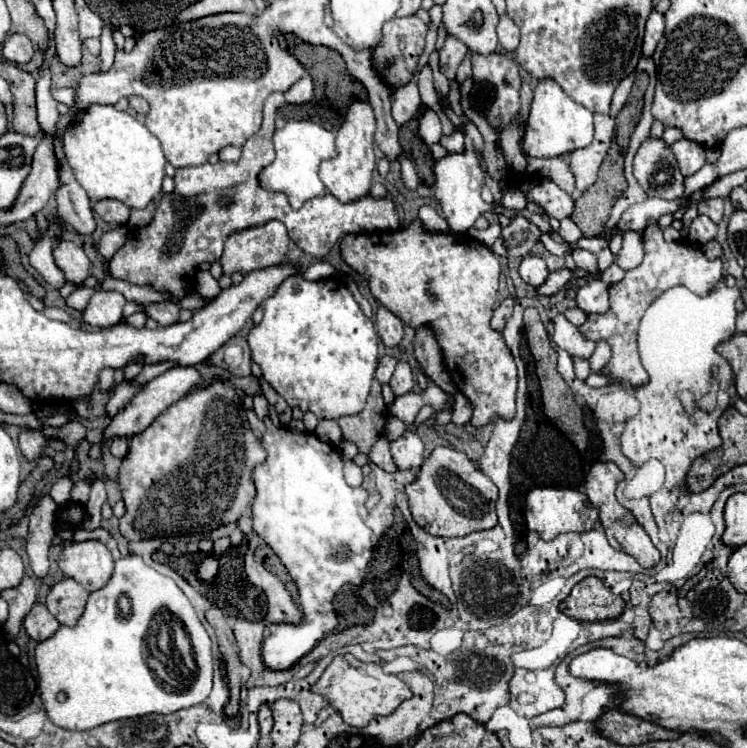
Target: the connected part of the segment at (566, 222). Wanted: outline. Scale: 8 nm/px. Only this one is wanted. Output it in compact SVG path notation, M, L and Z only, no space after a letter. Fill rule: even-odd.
M564 218L562 222L560 222L560 236L568 242L568 244L576 244L576 242L581 238L582 233L578 230L578 227L570 218Z

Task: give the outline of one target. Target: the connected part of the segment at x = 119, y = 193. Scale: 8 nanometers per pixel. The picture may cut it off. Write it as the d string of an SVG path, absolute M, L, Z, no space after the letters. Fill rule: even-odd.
M90 106L88 112L76 114L74 122L66 128L62 146L76 180L92 202L114 198L130 208L142 210L162 196L166 158L160 140L132 114L114 106Z

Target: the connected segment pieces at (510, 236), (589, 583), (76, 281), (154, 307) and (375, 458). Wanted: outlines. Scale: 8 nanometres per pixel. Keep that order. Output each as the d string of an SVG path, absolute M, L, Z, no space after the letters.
M518 216L518 218L512 220L512 224L508 224L502 230L502 236L492 244L490 250L496 256L522 258L538 242L538 236L540 236L540 228Z
M590 576L578 582L570 596L560 602L560 612L582 622L616 620L626 608L620 596L614 596L598 578Z
M64 240L56 250L56 264L66 272L66 280L76 288L88 278L88 256L80 250L78 244Z
M154 302L154 304L142 304L142 306L144 306L144 314L148 318L154 318L160 326L170 326L178 320L178 312L180 312L178 304Z
M380 436L380 440L370 448L370 452L368 452L368 458L370 458L370 462L374 462L376 466L380 466L382 470L386 470L386 472L396 472L398 468L394 466L394 462L392 462L392 456L390 456L390 442L388 440L384 440L384 436Z

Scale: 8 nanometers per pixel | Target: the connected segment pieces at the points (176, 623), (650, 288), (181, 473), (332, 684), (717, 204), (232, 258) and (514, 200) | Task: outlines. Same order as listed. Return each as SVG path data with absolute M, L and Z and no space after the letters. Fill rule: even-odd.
M132 554L122 556L108 584L88 596L86 610L76 626L60 626L52 638L36 646L36 664L44 710L52 724L66 730L92 730L112 720L136 718L152 712L172 714L204 702L212 690L210 638L190 600L172 578L158 574L154 568L146 566L140 556ZM122 594L128 596L132 604L132 614L128 618L120 618L118 614L118 598ZM176 660L182 660L184 668L178 668Z
M646 226L644 234L642 234L642 240L644 240L644 260L638 268L634 270L628 270L626 276L618 282L618 284L612 284L610 286L610 310L606 314L590 314L588 320L580 326L580 332L590 338L590 340L606 340L612 348L612 358L610 362L606 364L606 368L602 370L602 374L610 376L614 383L622 385L622 390L626 390L630 396L634 396L634 388L623 387L624 383L630 382L632 386L642 386L648 382L648 374L640 362L640 356L638 356L638 346L636 346L636 332L638 332L638 324L646 312L646 308L666 290L682 284L686 286L688 290L692 290L694 294L698 296L706 296L710 294L710 290L722 280L722 262L720 260L708 260L700 248L692 246L692 244L684 244L684 242L666 242L662 238L662 230L660 226Z
M214 382L210 384L208 388L204 390L196 390L196 392L190 392L188 396L184 396L180 402L174 402L164 414L160 414L156 418L156 422L152 422L152 426L148 426L148 430L136 434L130 438L130 448L128 448L128 454L124 456L122 460L122 466L120 466L120 474L118 474L118 482L120 482L120 490L122 490L122 500L126 504L126 514L120 518L120 534L126 538L126 540L148 540L148 538L182 538L182 536L206 536L208 532L220 528L220 526L226 526L230 522L236 522L244 512L246 508L250 508L252 500L254 500L254 484L252 484L252 470L258 462L262 462L266 458L264 454L264 448L260 444L260 440L252 434L250 430L250 424L246 420L246 414L244 414L244 406L242 406L242 400L240 396L236 394L234 386L230 384L224 384L224 382Z
M352 654L336 656L320 680L312 686L312 692L326 698L340 712L344 722L356 728L366 726L378 714L392 714L404 700L412 696L412 690L396 676L386 674L380 664L360 662Z
M708 198L708 200L702 200L698 204L698 214L710 216L716 224L720 222L722 212L724 212L724 200L722 198Z
M272 220L264 226L254 226L254 228L246 228L246 230L240 230L240 232L234 232L230 234L230 238L226 240L224 244L224 254L220 258L220 264L224 268L224 274L234 274L234 272L240 272L240 274L248 274L252 270L258 270L258 268L264 268L264 266L272 266L272 264L280 264L286 256L286 250L288 250L288 232L286 232L286 226L278 220Z
M512 189L503 195L500 205L507 209L522 210L527 206L527 199L523 192L518 189Z

